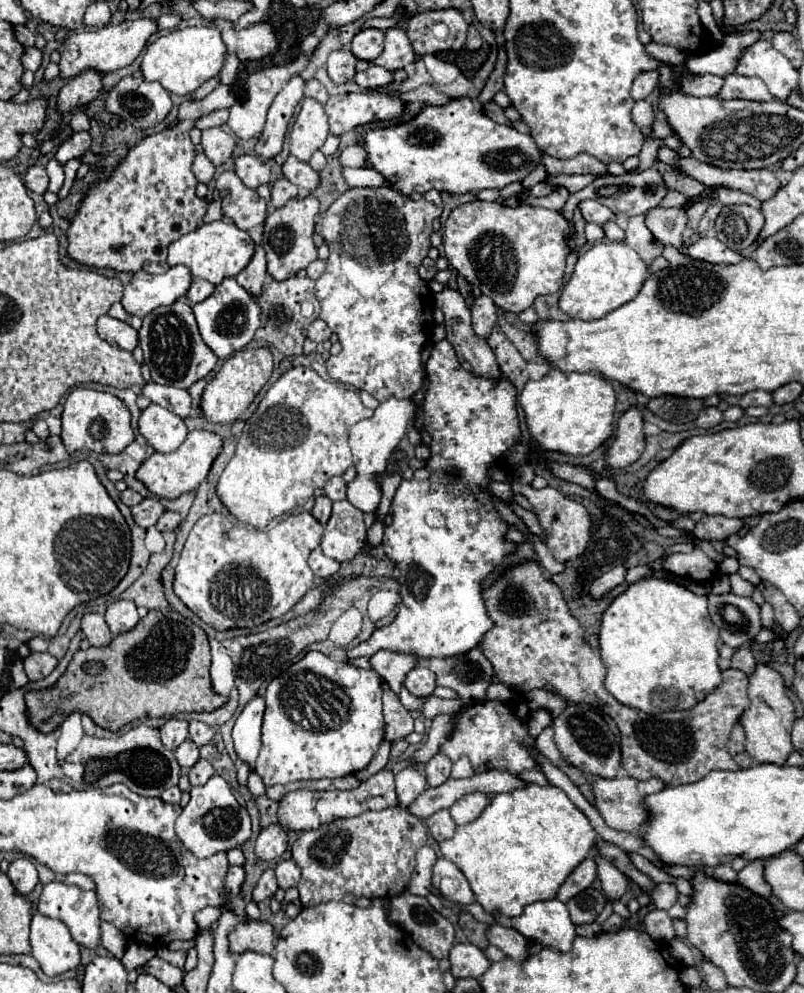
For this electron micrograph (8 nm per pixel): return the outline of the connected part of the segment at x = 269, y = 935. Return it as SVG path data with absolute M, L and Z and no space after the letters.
M240 920L230 932L230 952L274 952L274 926L266 920Z

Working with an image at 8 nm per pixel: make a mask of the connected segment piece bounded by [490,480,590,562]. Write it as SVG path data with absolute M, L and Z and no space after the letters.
M506 480L506 482L490 482L490 492L502 500L510 500L512 498L512 492L522 492L528 502L532 504L534 508L534 514L538 516L540 520L540 526L544 530L544 538L546 538L546 544L548 548L552 550L556 562L568 562L568 560L574 560L578 558L586 546L588 546L588 540L590 540L590 514L588 510L580 504L580 502L574 502L572 498L566 498L562 496L556 488L552 486L546 486L542 490L534 490L532 486L524 486L520 482L514 482L514 480Z

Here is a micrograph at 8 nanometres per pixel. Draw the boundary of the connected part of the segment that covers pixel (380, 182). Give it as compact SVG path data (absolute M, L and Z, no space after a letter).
M342 168L342 176L348 186L384 186L386 180L372 168Z

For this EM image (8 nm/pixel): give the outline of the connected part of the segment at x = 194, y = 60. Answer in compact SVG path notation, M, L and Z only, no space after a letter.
M194 26L184 30L174 30L166 36L160 36L152 44L148 44L142 56L142 76L146 82L160 82L168 92L178 96L194 94L206 80L218 76L224 64L226 48L220 36L220 30L214 26Z

